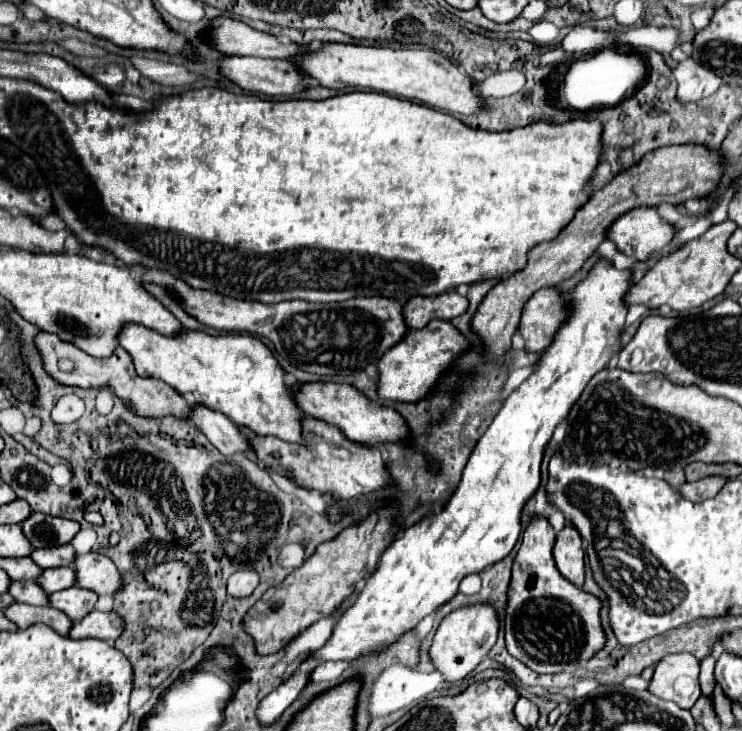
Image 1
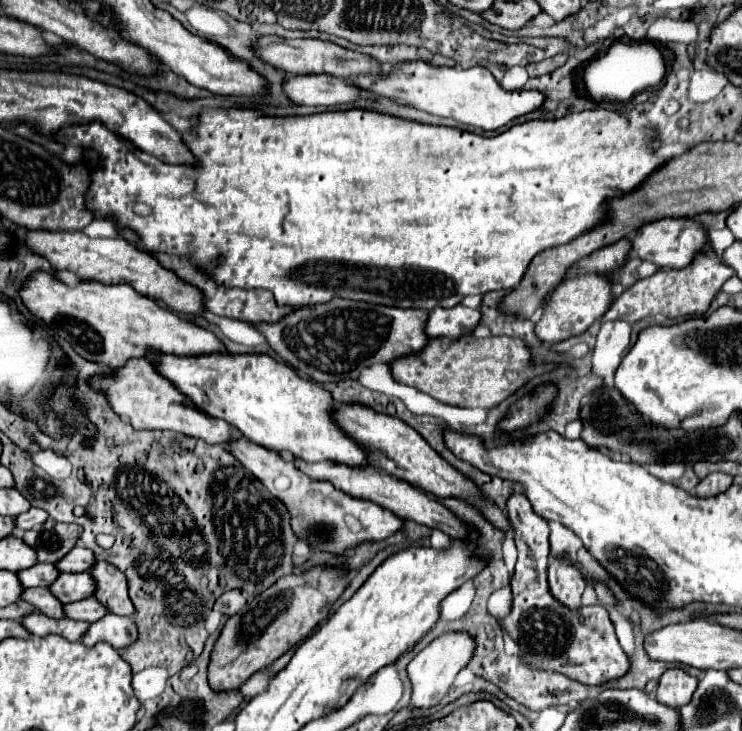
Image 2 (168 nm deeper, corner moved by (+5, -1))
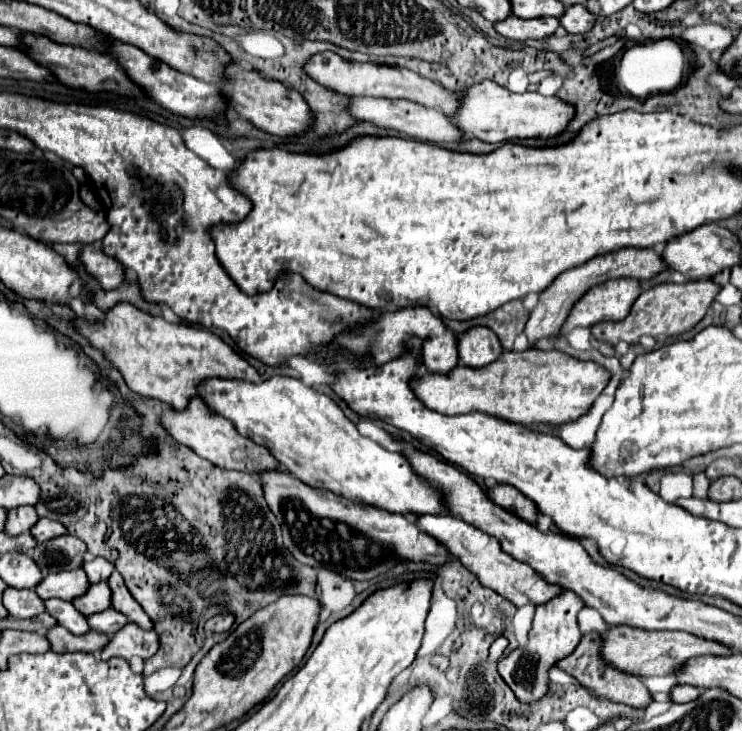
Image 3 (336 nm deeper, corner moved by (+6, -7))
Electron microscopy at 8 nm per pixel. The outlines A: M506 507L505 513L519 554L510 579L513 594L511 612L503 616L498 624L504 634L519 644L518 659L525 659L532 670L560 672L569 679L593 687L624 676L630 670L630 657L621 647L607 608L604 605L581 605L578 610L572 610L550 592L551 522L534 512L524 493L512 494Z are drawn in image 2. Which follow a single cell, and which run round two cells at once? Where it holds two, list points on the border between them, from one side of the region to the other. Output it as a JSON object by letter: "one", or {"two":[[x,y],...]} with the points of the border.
{"A":"one"}

